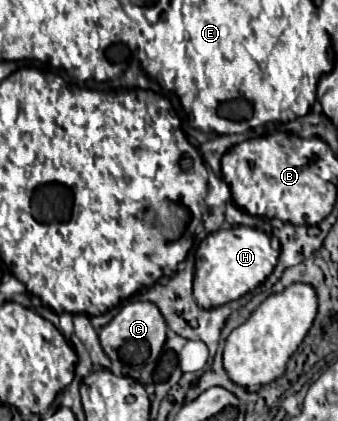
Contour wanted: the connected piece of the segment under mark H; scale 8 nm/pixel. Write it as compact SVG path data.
M236 226L232 230L216 230L202 240L196 252L194 298L204 310L238 300L272 274L278 259L279 251L270 246L270 238L258 228Z

